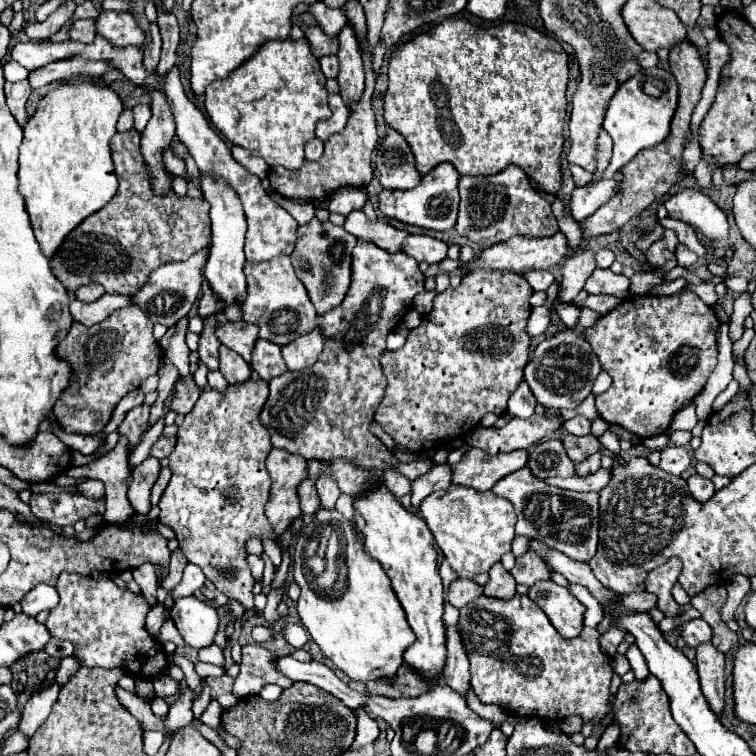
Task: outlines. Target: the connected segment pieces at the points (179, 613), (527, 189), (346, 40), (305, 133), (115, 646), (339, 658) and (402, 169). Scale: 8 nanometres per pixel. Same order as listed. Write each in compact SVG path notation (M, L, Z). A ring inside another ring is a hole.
M193 595L181 597L175 601L171 609L171 619L175 621L175 627L187 645L201 649L213 643L219 617L217 609L211 607L209 603Z
M509 165L495 175L461 177L459 179L459 219L455 231L481 249L493 243L507 241L513 235L527 237L549 237L559 233L557 219L551 211L551 203L531 185L529 177L517 165Z
M349 21L339 33L339 53L337 53L337 57L339 57L339 63L341 63L341 71L337 75L337 81L339 81L339 87L341 87L341 97L345 99L347 107L351 107L351 103L357 101L363 93L365 71L363 71L359 41L357 41L355 29Z
M285 39L285 41L269 41L269 43L265 43L247 63L243 63L241 67L237 67L227 79L213 81L213 85L209 85L209 89L205 91L205 111L207 111L209 119L211 119L211 123L213 123L213 125L225 135L225 139L231 141L233 145L245 147L251 155L265 159L265 163L267 163L269 167L281 165L281 167L285 167L285 169L289 169L289 171L297 171L297 169L301 169L301 165L303 165L303 161L305 161L305 151L303 151L303 149L305 149L305 143L309 143L309 141L315 137L315 127L317 127L317 123L331 117L331 109L329 109L327 99L329 99L329 93L327 93L327 89L325 89L325 75L321 73L319 61L317 61L317 57L311 53L309 43L307 43L305 39L299 39L299 41Z
M61 573L57 581L57 591L61 601L49 613L45 625L53 637L75 643L75 655L85 667L121 667L125 657L131 655L133 659L127 659L125 665L131 677L155 679L167 667L163 649L145 629L145 615L151 607L141 595L121 591L109 577L91 579L77 577L75 573Z
M325 511L305 517L303 529L293 541L293 575L297 585L301 587L301 597L297 601L297 611L301 623L313 637L313 641L321 647L325 657L329 657L337 669L341 669L353 681L383 681L395 679L399 667L403 665L403 653L415 641L415 633L411 631L405 611L391 589L389 577L381 569L379 561L373 561L363 553L363 545L353 529L353 523L347 521L339 511ZM335 533L339 545L329 547L329 535ZM309 561L315 561L315 569L309 567Z
M387 129L387 137L375 149L375 165L381 173L379 181L381 181L383 189L413 189L421 181L421 173L415 167L415 157L411 153L411 147L395 129Z

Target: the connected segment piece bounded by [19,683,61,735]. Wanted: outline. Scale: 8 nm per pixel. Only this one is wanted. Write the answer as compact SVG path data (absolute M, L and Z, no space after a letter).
M53 683L49 689L43 689L43 687L39 687L33 695L31 695L31 699L25 703L25 707L23 707L23 717L21 717L21 723L19 723L19 729L23 731L23 733L35 733L39 727L41 727L41 723L49 717L49 713L51 713L51 707L53 707L53 703L57 701L57 695L59 695L59 685L57 683Z

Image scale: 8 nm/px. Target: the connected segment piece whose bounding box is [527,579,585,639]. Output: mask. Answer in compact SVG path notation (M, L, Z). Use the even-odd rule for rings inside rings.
M551 579L539 581L533 585L527 593L549 617L551 625L567 639L573 639L583 629L583 617L585 617L585 605L577 601L567 587L561 587L553 583Z

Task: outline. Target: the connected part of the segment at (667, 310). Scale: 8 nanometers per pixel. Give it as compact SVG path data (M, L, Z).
M681 289L675 295L633 295L629 301L617 305L613 313L603 315L597 325L591 325L585 331L595 355L601 361L601 367L611 375L611 387L597 395L597 411L599 417L607 423L621 425L639 437L653 437L669 431L675 413L689 403L695 395L705 387L709 373L713 373L717 365L717 329L719 321L715 317L713 307L701 301L701 297L689 289Z

